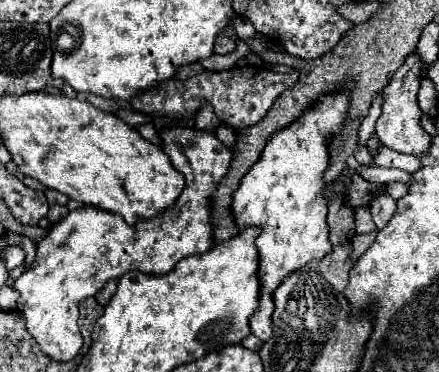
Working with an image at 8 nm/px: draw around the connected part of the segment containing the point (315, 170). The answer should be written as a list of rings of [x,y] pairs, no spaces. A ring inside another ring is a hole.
[[[344,92],[324,96],[320,104],[270,138],[260,160],[234,192],[234,224],[240,230],[248,226],[262,230],[256,238],[260,254],[260,308],[250,318],[250,330],[262,342],[272,336],[272,292],[284,282],[284,276],[290,276],[312,260],[322,260],[332,250],[326,224],[328,208],[322,196],[324,184],[320,184],[320,176],[328,168],[328,140],[332,134],[340,132],[346,108],[348,96]]]

